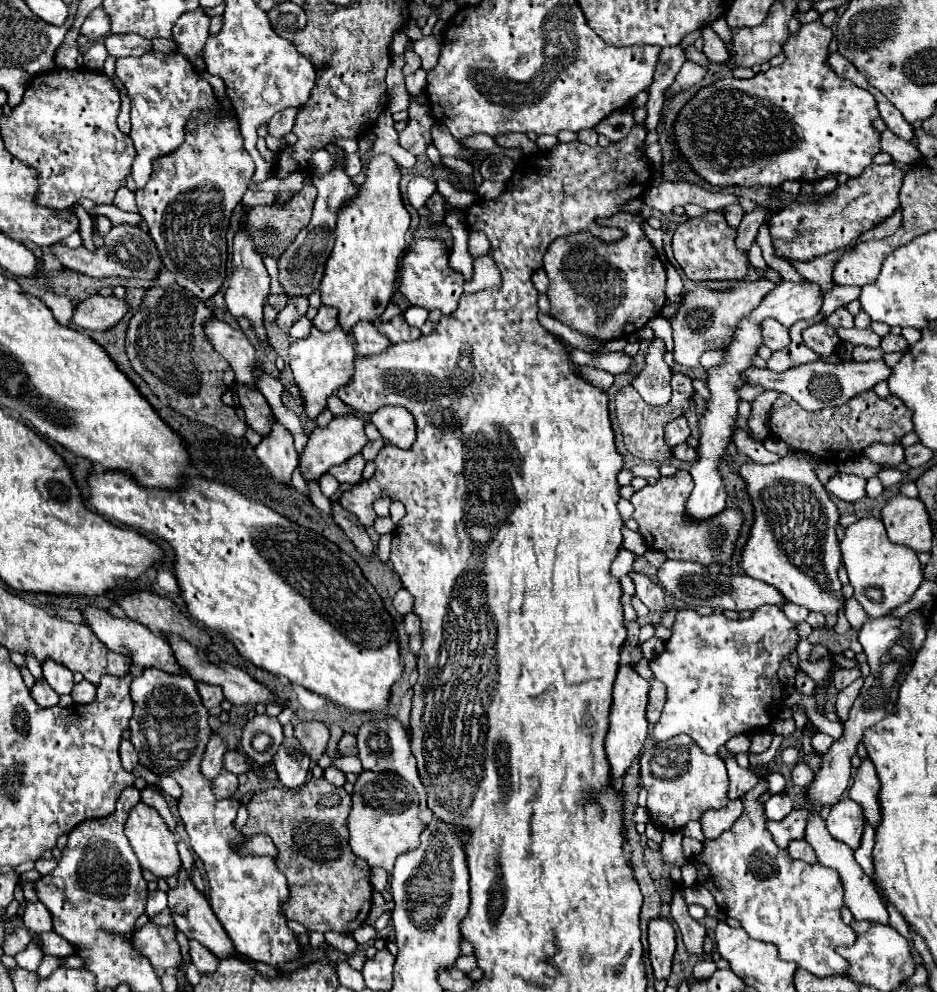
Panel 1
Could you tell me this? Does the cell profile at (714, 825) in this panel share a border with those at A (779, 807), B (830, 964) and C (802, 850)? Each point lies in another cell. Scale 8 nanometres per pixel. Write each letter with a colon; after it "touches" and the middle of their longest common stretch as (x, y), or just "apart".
A: apart
B: touches (732, 824)
C: apart

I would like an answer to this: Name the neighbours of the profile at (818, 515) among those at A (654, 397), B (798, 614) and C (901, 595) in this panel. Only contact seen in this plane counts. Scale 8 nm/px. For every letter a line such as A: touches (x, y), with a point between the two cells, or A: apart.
A: apart
B: touches (799, 604)
C: touches (840, 553)

